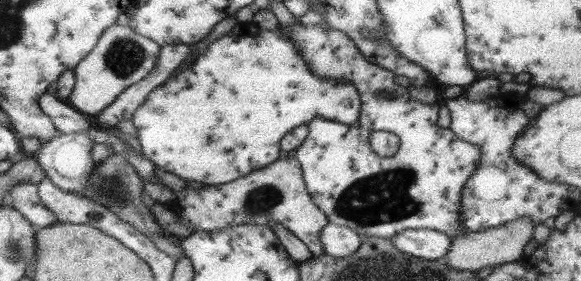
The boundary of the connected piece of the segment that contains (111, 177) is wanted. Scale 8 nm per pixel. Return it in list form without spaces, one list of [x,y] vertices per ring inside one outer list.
[[[112,154],[102,163],[94,164],[82,195],[96,203],[101,203],[106,209],[110,209],[118,219],[122,219],[122,222],[133,225],[140,233],[150,238],[161,252],[172,257],[175,261],[185,256],[180,244],[182,238],[172,239],[164,236],[164,233],[162,234],[162,228],[158,222],[155,222],[151,213],[151,207],[156,201],[143,190],[143,179],[124,156]]]

